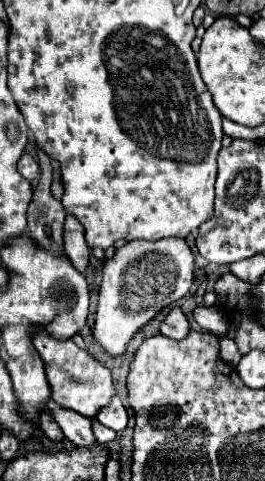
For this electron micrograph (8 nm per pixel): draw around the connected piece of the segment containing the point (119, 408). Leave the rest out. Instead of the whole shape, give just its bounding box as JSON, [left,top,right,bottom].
[96,397,128,431]

